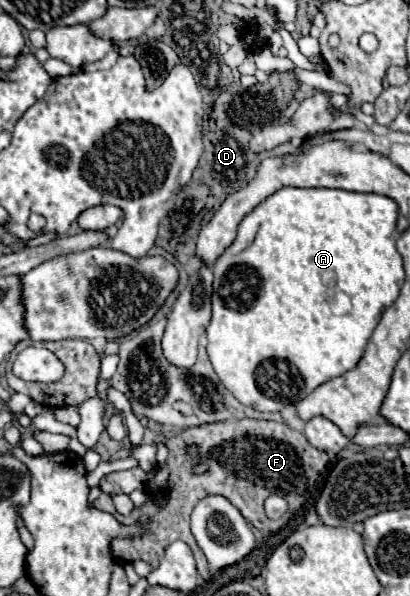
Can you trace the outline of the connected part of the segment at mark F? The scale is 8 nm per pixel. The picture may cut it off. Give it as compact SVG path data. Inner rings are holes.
M231 420L231 422L217 422L217 424L207 424L207 426L197 426L183 430L181 434L169 438L165 442L169 448L169 460L161 466L155 468L155 490L147 486L149 500L143 508L135 508L129 516L121 516L109 494L101 494L95 500L95 508L103 512L111 512L121 524L131 526L131 524L149 524L149 532L141 536L131 536L131 538L115 538L111 542L113 556L117 560L145 560L153 568L161 562L163 550L175 542L183 540L189 544L189 548L195 554L197 560L197 572L203 580L211 578L209 564L203 556L203 552L197 548L191 530L189 530L189 516L195 504L209 496L209 494L219 494L225 496L241 514L243 518L253 524L257 530L265 532L277 532L287 520L299 512L305 502L311 500L313 492L317 490L317 482L327 470L329 456L325 452L319 452L315 446L307 442L307 438L295 430L289 430L281 422L267 422L267 420ZM187 444L197 444L201 450L201 458L209 460L209 470L205 474L195 474L191 470L191 464L195 458L191 458L185 452ZM253 472L253 474L249 474ZM269 494L281 494L289 500L291 508L287 516L281 516L279 520L267 520L263 516L263 498ZM163 496L167 500L165 508L159 508L155 500ZM187 536L187 538L185 538Z

